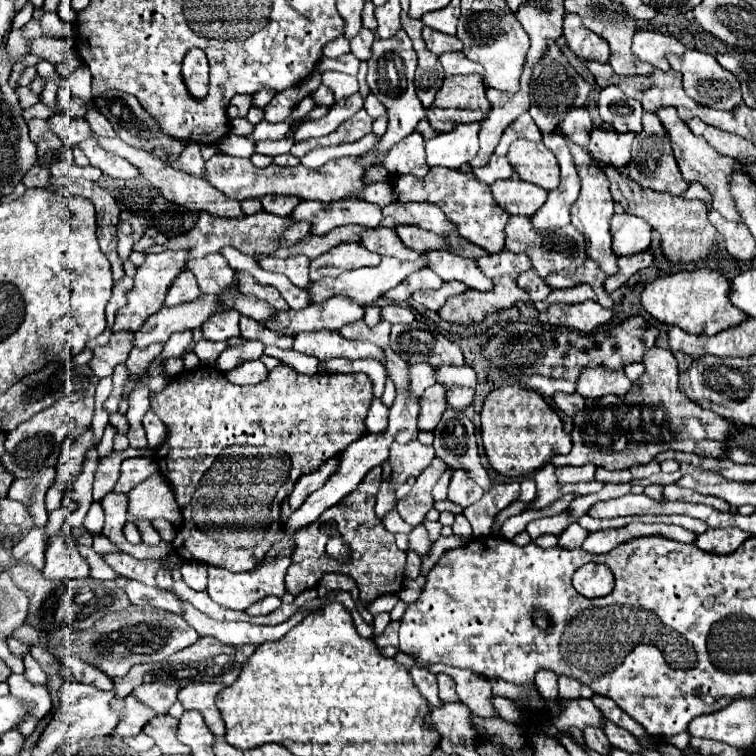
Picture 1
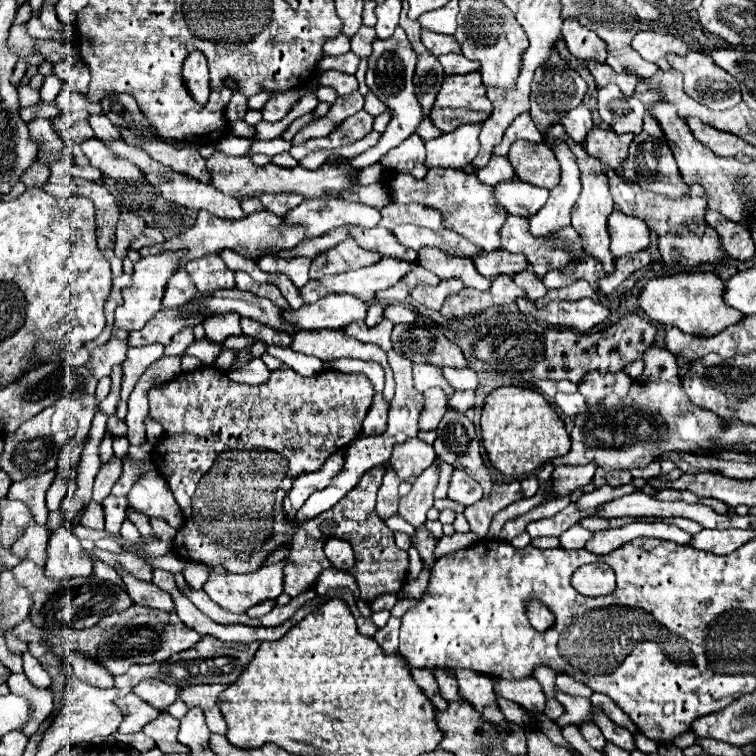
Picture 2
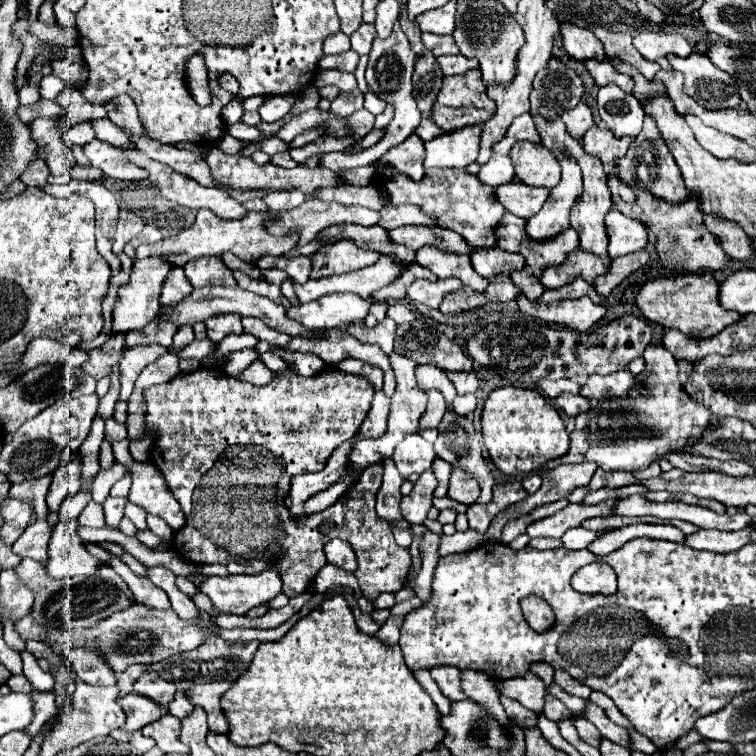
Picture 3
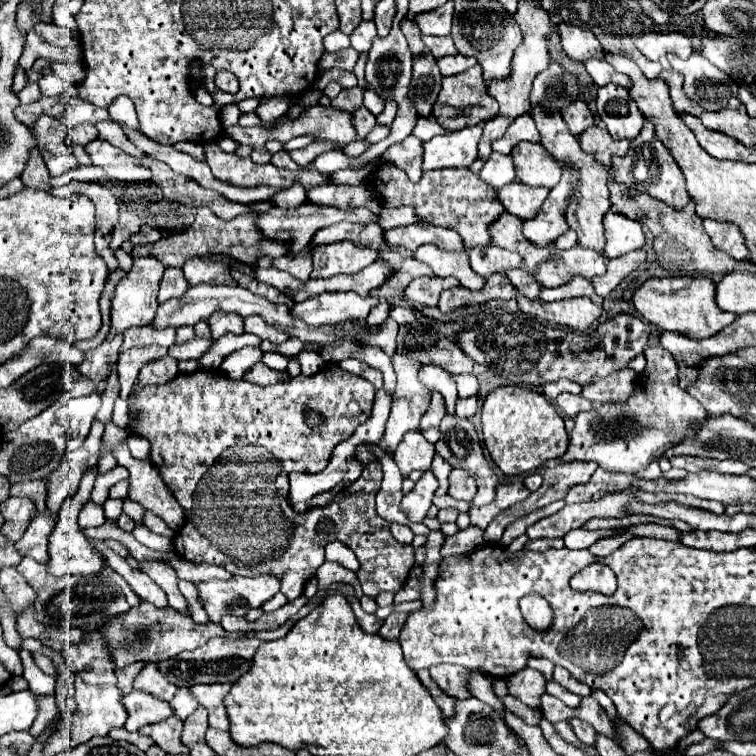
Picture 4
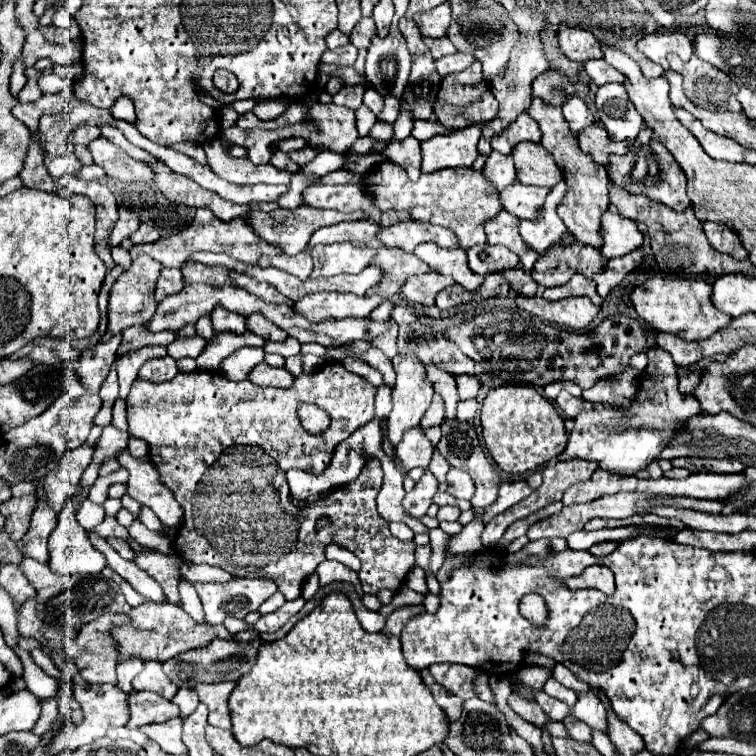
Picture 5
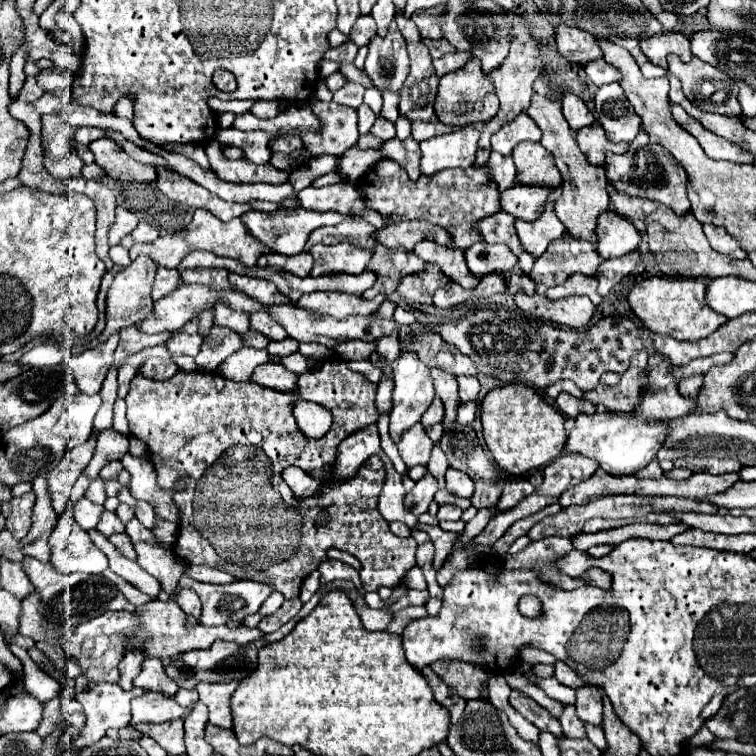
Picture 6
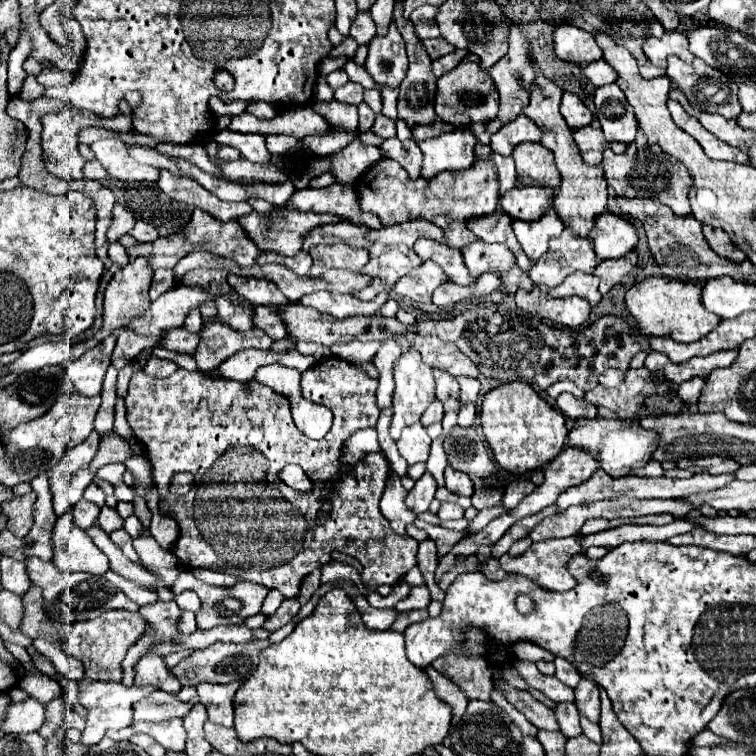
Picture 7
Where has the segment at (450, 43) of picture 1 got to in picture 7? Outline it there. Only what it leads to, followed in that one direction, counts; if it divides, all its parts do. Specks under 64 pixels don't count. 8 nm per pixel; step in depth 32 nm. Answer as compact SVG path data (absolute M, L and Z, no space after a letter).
M430 38L430 40L422 40L422 46L426 48L428 56L432 60L436 60L438 56L444 56L446 52L452 52L454 46L450 42L446 42L444 38Z

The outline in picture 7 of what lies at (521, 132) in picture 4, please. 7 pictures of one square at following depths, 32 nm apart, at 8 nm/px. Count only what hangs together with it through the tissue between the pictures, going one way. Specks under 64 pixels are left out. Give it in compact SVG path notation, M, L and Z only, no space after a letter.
M520 114L514 122L504 124L494 136L492 136L492 150L502 156L512 156L512 150L520 142L540 142L540 130L538 126Z

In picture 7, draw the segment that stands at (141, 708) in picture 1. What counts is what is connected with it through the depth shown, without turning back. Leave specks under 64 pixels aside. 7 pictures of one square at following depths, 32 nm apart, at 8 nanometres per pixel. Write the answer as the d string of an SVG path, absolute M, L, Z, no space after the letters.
M154 692L150 694L148 700L144 702L136 702L136 714L134 714L134 722L158 722L158 720L168 720L174 716L186 716L186 712L190 712L190 708L198 702L198 698L190 700L190 702L182 702L176 694L168 694L168 692Z

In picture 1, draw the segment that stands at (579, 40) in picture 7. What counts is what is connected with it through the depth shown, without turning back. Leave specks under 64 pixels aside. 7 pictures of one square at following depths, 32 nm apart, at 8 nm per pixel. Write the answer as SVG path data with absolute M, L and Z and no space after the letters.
M570 14L564 18L562 26L562 36L566 38L568 48L582 60L596 60L596 62L608 62L610 48L608 42L596 36L592 30L584 28L580 18Z

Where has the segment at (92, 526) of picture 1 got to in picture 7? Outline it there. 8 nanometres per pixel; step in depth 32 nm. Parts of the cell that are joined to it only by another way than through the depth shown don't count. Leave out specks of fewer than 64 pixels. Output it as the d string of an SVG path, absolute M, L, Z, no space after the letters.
M84 498L74 506L74 518L76 518L76 524L80 528L88 528L88 526L96 524L98 514L100 514L100 508L96 504L84 500Z

